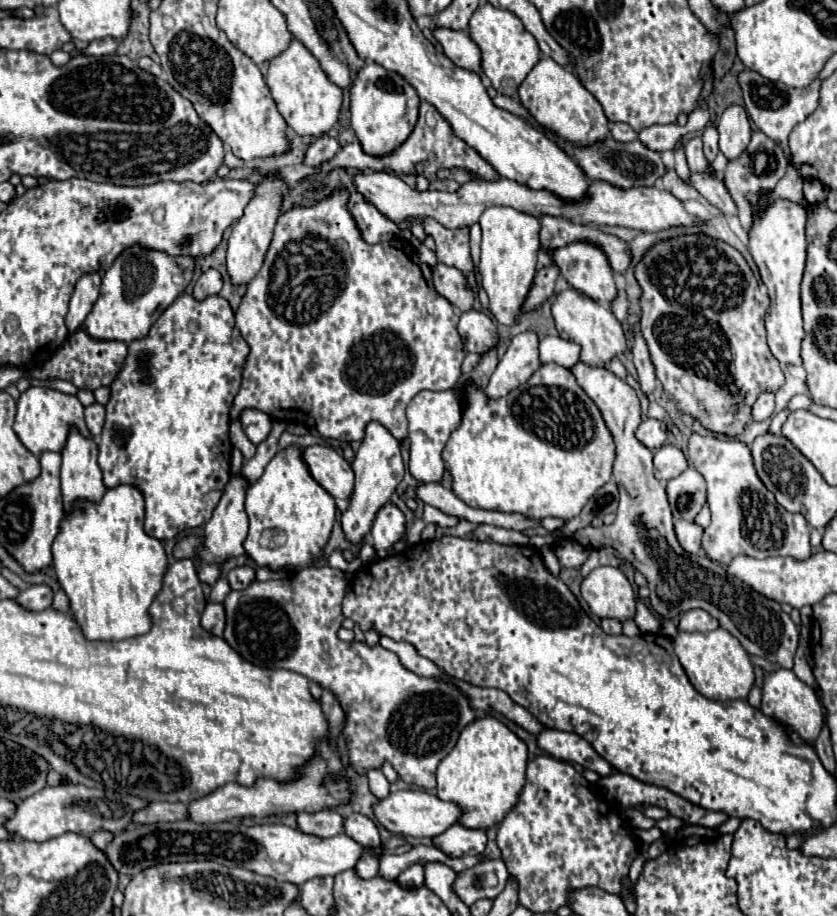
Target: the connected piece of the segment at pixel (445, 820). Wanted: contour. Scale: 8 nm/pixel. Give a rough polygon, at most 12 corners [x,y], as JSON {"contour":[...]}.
{"contour":[[397,790],[373,806],[393,834],[433,838],[461,810],[425,790]]}

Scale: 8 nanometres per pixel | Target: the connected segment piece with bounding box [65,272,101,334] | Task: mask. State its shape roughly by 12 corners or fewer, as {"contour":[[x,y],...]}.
{"contour":[[85,274],[69,302],[65,324],[75,334],[99,298],[101,274]]}

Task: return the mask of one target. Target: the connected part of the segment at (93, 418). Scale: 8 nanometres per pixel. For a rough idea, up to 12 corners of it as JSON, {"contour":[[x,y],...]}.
{"contour":[[105,406],[85,408],[85,422],[93,438],[99,440],[103,430]]}

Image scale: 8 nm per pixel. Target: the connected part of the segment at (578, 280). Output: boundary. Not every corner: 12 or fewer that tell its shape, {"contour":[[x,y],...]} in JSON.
{"contour":[[575,242],[543,252],[579,294],[611,304],[613,272],[601,248]]}

